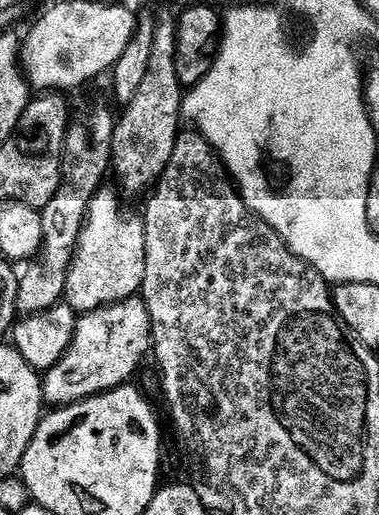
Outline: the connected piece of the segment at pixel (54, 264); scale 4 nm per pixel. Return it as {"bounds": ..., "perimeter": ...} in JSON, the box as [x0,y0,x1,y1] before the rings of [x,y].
{"bounds":[16,107,117,316],"perimeter":[[[92,107],[68,124],[63,153],[60,188],[49,204],[42,208],[44,243],[40,252],[25,266],[17,285],[16,310],[21,316],[37,315],[64,299],[67,274],[75,257],[91,199],[105,186],[112,162],[112,138],[117,120],[104,107]]]}

